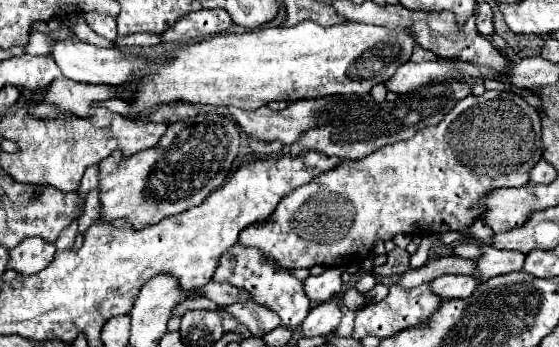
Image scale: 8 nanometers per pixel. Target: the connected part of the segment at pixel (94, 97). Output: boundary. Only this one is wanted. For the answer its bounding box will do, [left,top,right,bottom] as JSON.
[33,76,117,116]

